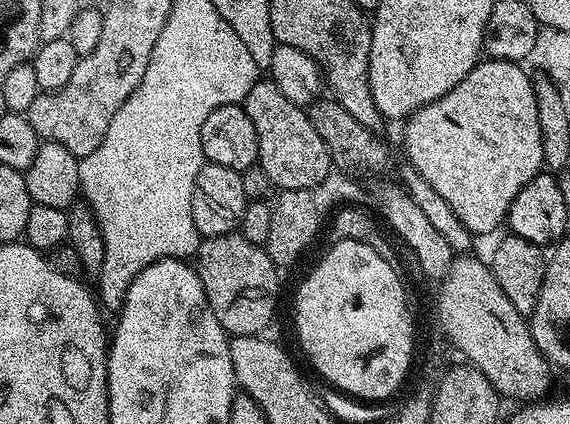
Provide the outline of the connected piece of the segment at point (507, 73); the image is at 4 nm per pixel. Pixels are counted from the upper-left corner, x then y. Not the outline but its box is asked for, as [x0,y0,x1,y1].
[403,60,545,233]

